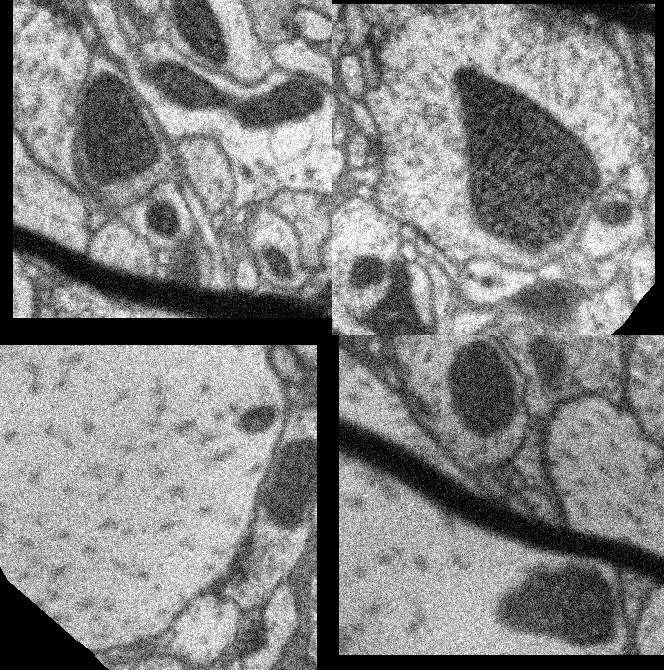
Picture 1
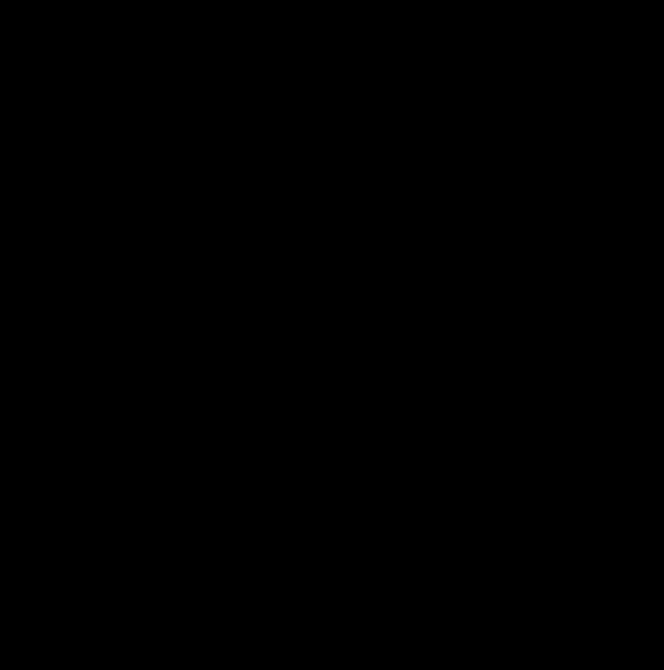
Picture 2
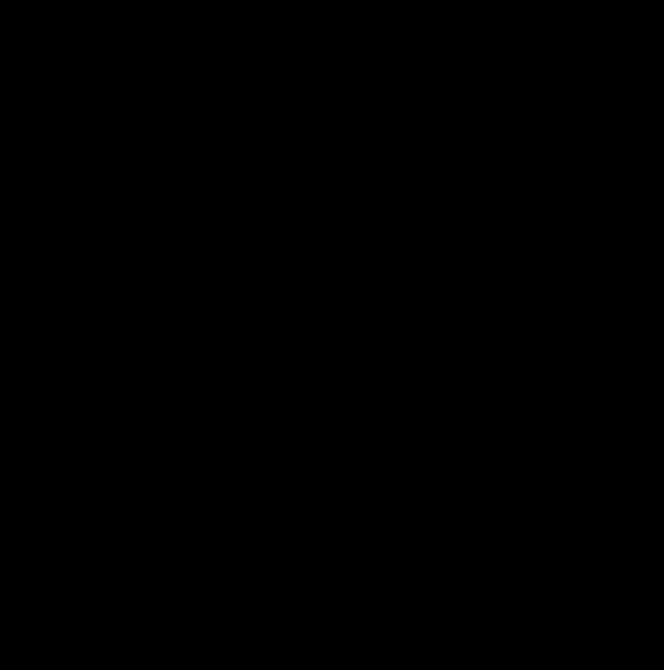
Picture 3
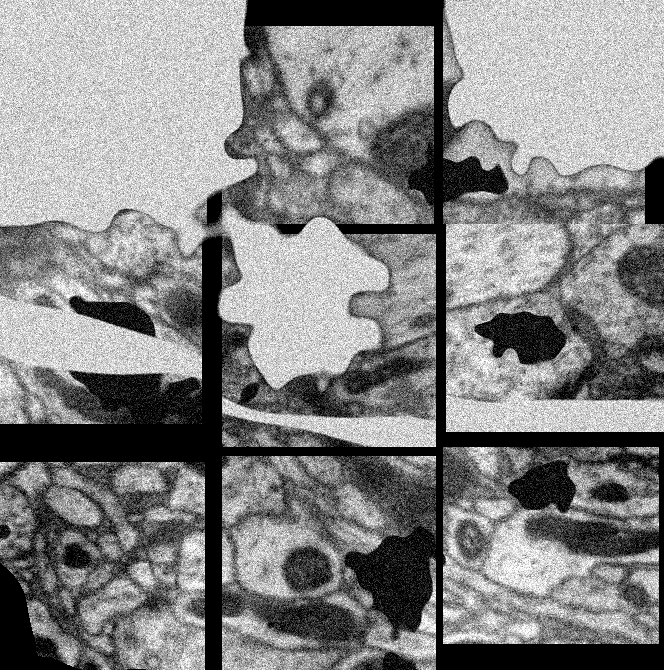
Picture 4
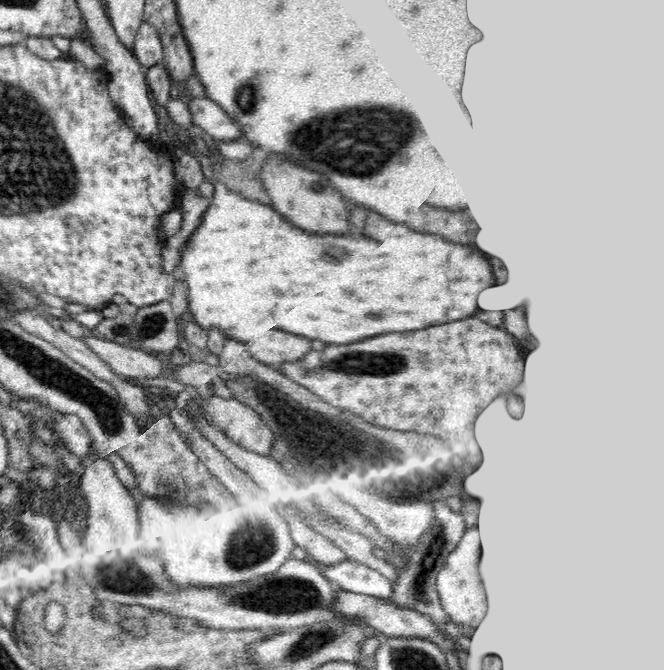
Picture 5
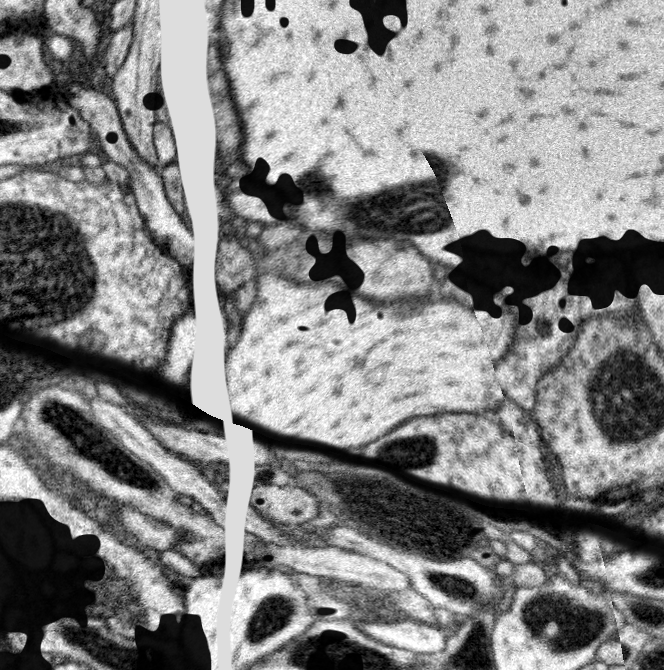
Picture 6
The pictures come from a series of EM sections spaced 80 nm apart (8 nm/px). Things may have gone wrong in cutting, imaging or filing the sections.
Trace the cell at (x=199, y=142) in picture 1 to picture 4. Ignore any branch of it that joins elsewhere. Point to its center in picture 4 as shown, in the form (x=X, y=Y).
(x=321, y=461)

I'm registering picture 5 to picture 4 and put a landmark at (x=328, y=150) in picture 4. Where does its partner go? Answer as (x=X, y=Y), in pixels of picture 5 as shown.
(x=257, y=136)

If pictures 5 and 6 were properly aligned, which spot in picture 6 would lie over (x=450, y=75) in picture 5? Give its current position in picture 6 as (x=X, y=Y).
(x=452, y=135)

